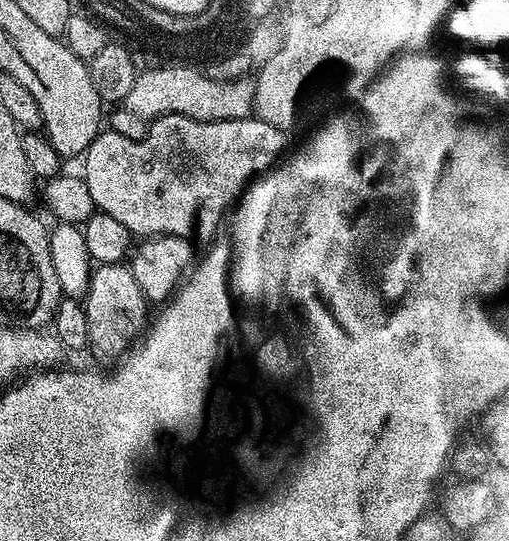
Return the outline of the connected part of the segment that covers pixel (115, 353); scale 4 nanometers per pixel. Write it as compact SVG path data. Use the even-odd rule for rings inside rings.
M124 263L97 264L89 278L89 289L83 303L89 335L87 348L88 351L93 351L94 358L101 363L98 365L109 366L120 361L146 331L150 305L143 290L139 290L139 282L135 282L135 274L131 274L131 270Z

